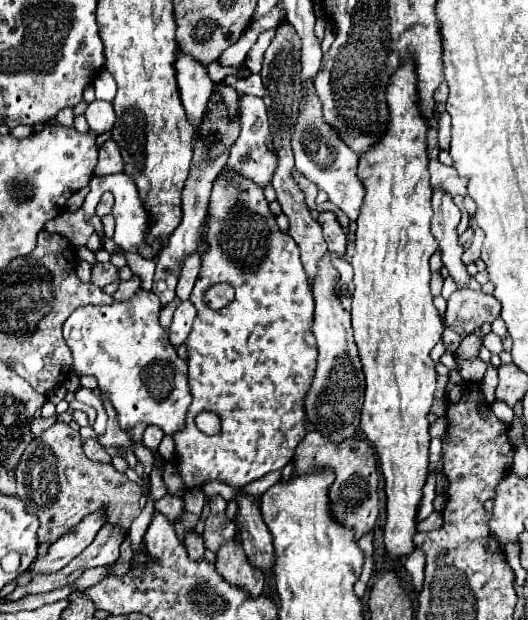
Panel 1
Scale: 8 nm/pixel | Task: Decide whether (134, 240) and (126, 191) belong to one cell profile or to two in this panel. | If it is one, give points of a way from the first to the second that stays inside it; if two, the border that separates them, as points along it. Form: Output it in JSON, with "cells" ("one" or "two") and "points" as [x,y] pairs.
{"cells":"one","points":[[132,230],[128,204]]}

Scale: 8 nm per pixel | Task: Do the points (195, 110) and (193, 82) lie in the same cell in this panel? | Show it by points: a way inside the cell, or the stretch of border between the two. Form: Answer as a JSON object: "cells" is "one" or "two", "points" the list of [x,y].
{"cells":"one","points":[[191,107]]}

